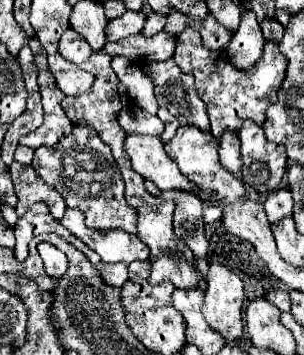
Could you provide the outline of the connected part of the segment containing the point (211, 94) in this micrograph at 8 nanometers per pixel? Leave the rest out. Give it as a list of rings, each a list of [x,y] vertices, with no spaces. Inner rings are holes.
[[[182,31],[176,37],[176,53],[174,61],[182,71],[188,71],[196,79],[196,91],[198,97],[206,103],[208,115],[210,115],[210,125],[212,125],[212,135],[220,139],[226,131],[236,133],[242,127],[242,121],[252,119],[254,123],[262,125],[266,109],[276,103],[276,93],[280,89],[280,83],[284,79],[286,71],[286,59],[278,51],[276,43],[266,43],[262,57],[256,61],[252,71],[236,71],[226,55],[212,55],[212,51],[202,47],[202,39],[198,31]]]

